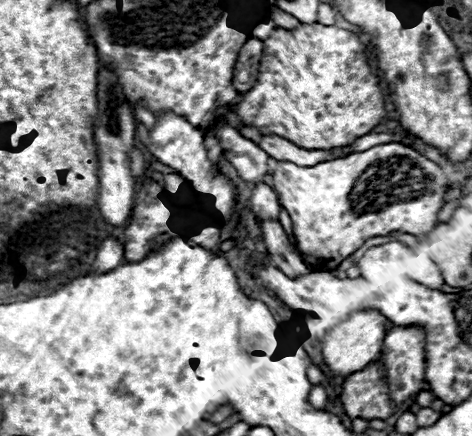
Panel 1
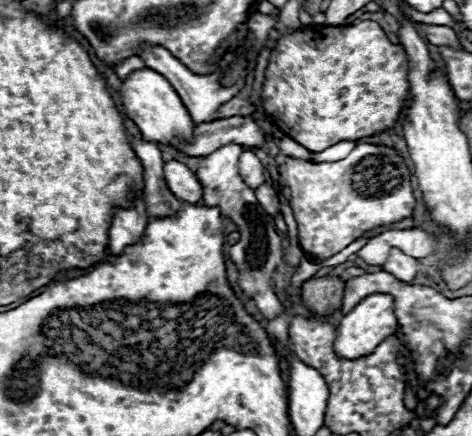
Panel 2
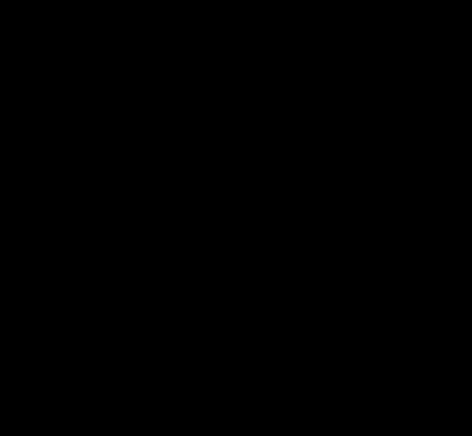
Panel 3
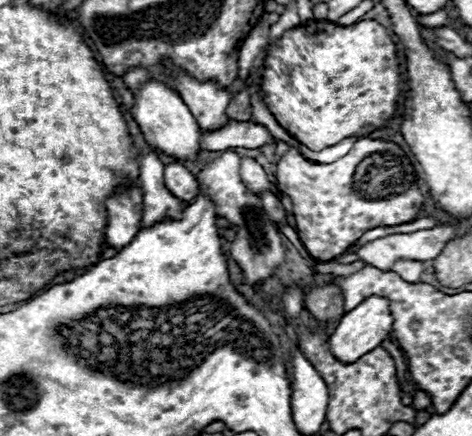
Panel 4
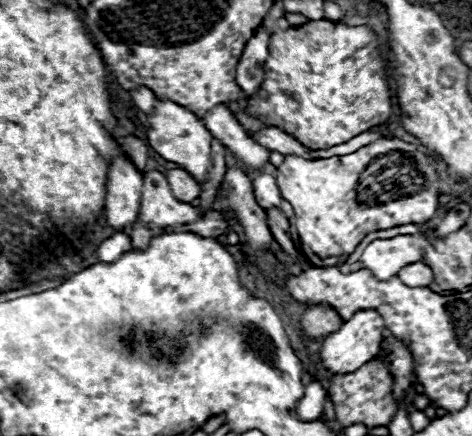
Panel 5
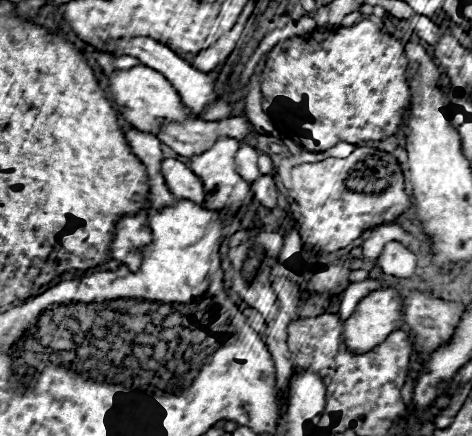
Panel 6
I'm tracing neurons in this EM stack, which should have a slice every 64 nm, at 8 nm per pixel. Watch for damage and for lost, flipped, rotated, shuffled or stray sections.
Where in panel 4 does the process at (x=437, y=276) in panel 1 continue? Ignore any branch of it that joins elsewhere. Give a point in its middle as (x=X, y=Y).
(x=410, y=271)

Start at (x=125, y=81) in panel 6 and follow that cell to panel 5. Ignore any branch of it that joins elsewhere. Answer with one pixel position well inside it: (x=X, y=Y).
(x=175, y=133)

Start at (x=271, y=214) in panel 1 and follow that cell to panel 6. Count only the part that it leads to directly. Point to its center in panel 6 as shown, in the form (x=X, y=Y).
(x=247, y=166)

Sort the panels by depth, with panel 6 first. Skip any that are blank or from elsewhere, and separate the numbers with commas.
6, 2, 4, 5, 1

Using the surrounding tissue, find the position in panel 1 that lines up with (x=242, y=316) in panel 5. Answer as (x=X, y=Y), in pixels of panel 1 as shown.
(x=237, y=320)

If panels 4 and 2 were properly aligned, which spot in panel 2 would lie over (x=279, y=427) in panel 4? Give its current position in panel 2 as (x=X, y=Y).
(x=280, y=425)

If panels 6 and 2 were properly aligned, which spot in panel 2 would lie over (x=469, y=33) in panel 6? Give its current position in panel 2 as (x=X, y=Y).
(x=469, y=33)

